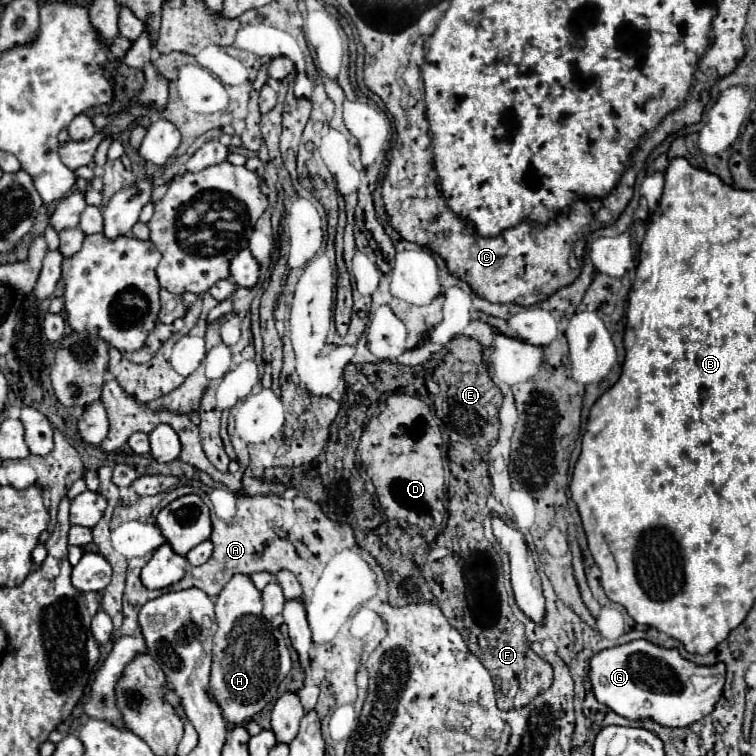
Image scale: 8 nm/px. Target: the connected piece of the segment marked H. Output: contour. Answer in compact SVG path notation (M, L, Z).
M241 573L233 575L231 581L221 589L217 603L215 603L215 617L217 617L217 633L213 637L213 669L211 669L211 693L215 701L223 707L225 717L233 725L245 725L253 719L259 711L263 711L277 695L277 689L285 675L291 671L291 655L281 631L263 617L263 603L261 591L253 585L251 577Z

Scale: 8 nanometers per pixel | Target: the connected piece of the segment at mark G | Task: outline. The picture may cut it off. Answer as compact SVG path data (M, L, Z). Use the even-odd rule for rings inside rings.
M637 639L637 641L623 643L623 645L597 653L591 659L589 677L591 677L591 685L593 685L593 693L597 701L613 709L617 715L623 715L629 719L649 717L665 727L687 727L715 709L725 685L725 665L721 661L717 665L695 665L693 661L681 657L681 653L675 647L667 649L647 639Z

